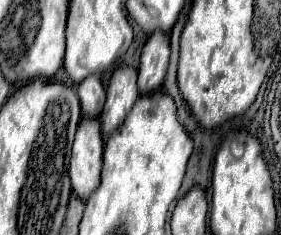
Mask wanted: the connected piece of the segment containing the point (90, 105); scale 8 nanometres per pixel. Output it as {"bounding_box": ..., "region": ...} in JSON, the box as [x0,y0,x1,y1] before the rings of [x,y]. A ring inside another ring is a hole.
{"bounding_box":[77,77,105,117],"region":[[[87,77],[77,89],[81,101],[83,117],[99,117],[101,107],[105,103],[105,87],[99,77]]]}

